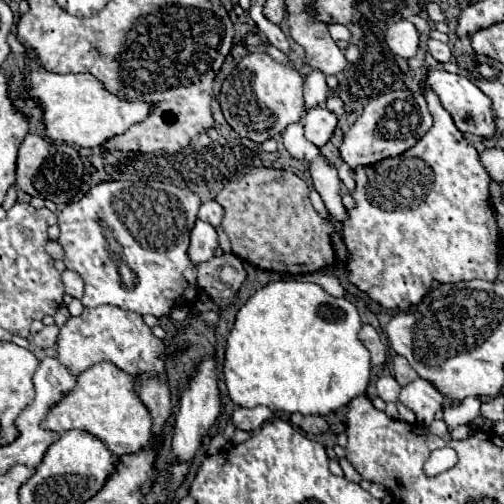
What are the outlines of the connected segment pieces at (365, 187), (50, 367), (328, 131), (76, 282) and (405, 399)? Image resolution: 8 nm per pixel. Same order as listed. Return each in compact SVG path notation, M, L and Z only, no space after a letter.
M425 89L425 99L429 105L429 111L433 115L433 127L411 147L407 149L407 153L401 153L399 157L389 157L383 159L379 163L373 165L359 165L359 169L353 171L353 179L355 179L355 189L351 193L355 207L347 209L347 219L341 221L343 227L343 241L349 253L349 259L345 263L347 269L347 281L351 285L355 285L359 291L367 293L371 301L379 303L385 309L391 311L409 311L413 305L417 305L425 293L435 285L435 283L459 283L459 281L471 281L471 279L485 279L485 281L497 281L499 275L499 247L501 247L501 237L499 237L499 229L497 229L497 221L491 209L491 193L489 193L489 175L485 173L481 161L479 161L479 153L475 151L473 145L469 145L463 137L463 133L455 127L451 115L441 107L439 99L435 97L435 93L431 89Z
M45 357L33 375L33 385L37 391L35 405L49 407L75 387L75 375L71 375L57 359Z
M315 107L305 113L307 117L307 133L305 137L315 143L317 147L323 147L335 133L337 129L337 117L325 109L325 107Z
M65 269L61 273L61 279L63 279L63 285L65 285L65 293L67 295L71 295L75 299L81 299L83 297L83 279L79 277L79 273Z
M421 377L411 381L411 385L405 385L401 389L399 401L415 413L417 423L423 425L425 429L429 429L429 425L433 423L435 413L443 409L441 393L429 381L425 381Z

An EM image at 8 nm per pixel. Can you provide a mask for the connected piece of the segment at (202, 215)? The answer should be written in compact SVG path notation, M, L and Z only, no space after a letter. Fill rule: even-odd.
M207 201L201 205L199 209L199 215L197 215L201 221L207 221L209 225L217 227L223 219L223 207L217 203L217 201Z

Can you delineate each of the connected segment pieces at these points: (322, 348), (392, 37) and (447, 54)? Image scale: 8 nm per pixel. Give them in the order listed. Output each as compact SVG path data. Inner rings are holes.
M267 283L239 309L227 339L223 375L231 401L247 409L265 405L289 415L337 411L369 385L371 361L357 337L359 329L359 313L347 299L335 299L315 283Z
M397 21L393 23L387 33L385 33L385 41L389 45L389 49L399 55L399 57L415 57L417 53L417 47L419 47L419 33L415 29L413 23L409 21Z
M429 39L429 41L427 41L427 49L429 49L429 53L431 53L439 63L445 63L445 61L451 59L451 49L449 49L449 45L443 43L443 41Z

